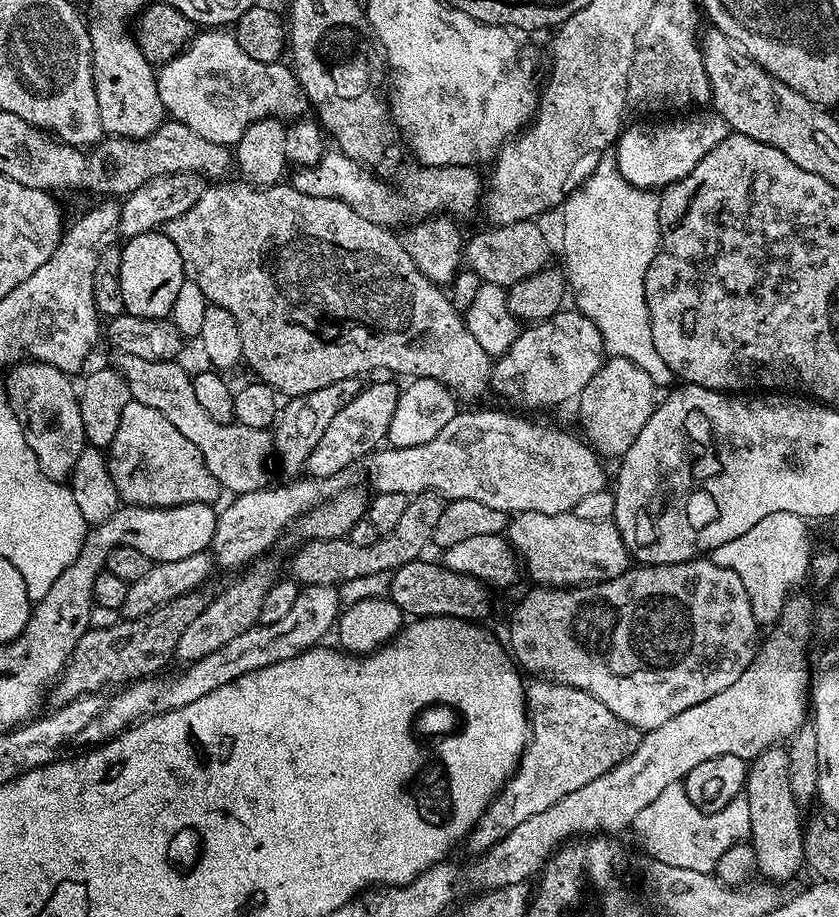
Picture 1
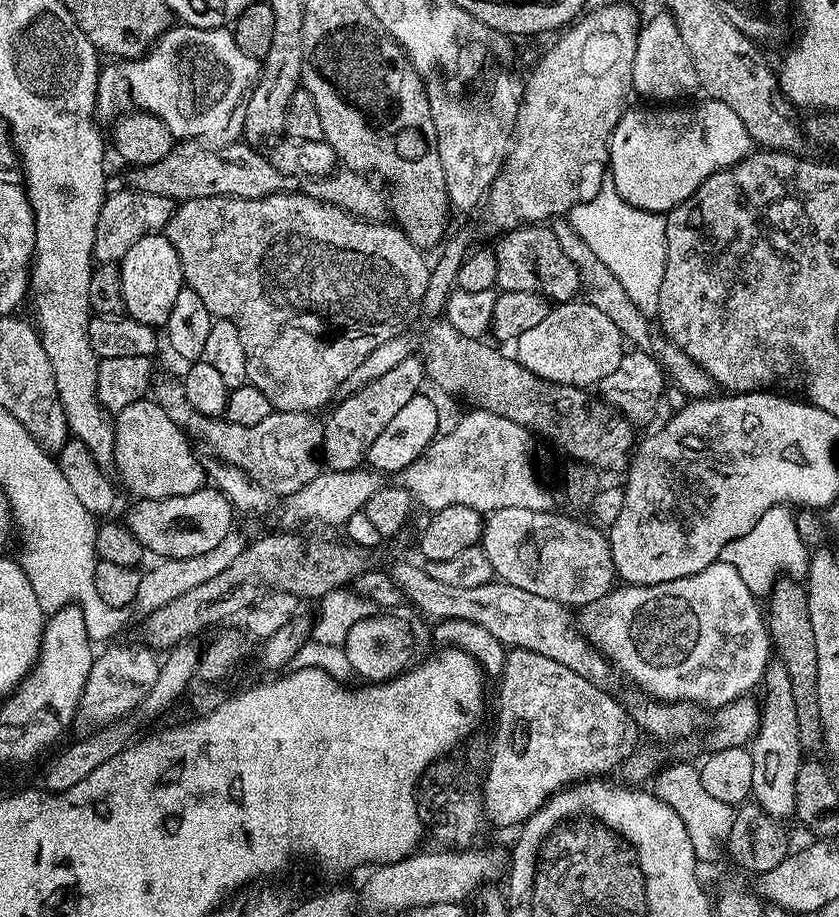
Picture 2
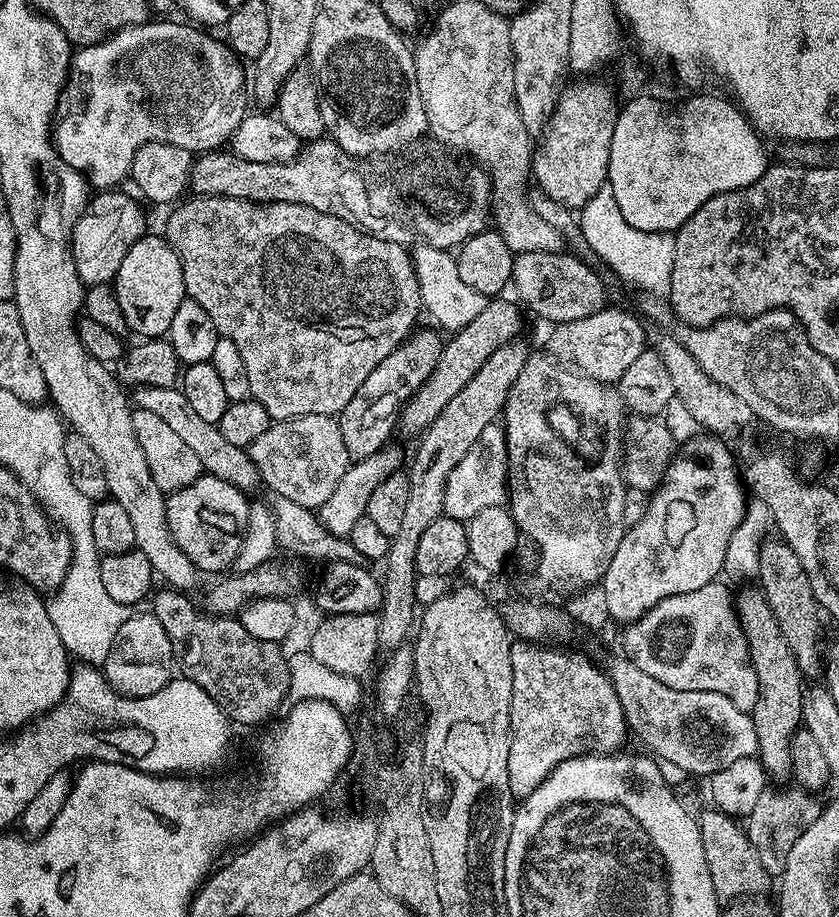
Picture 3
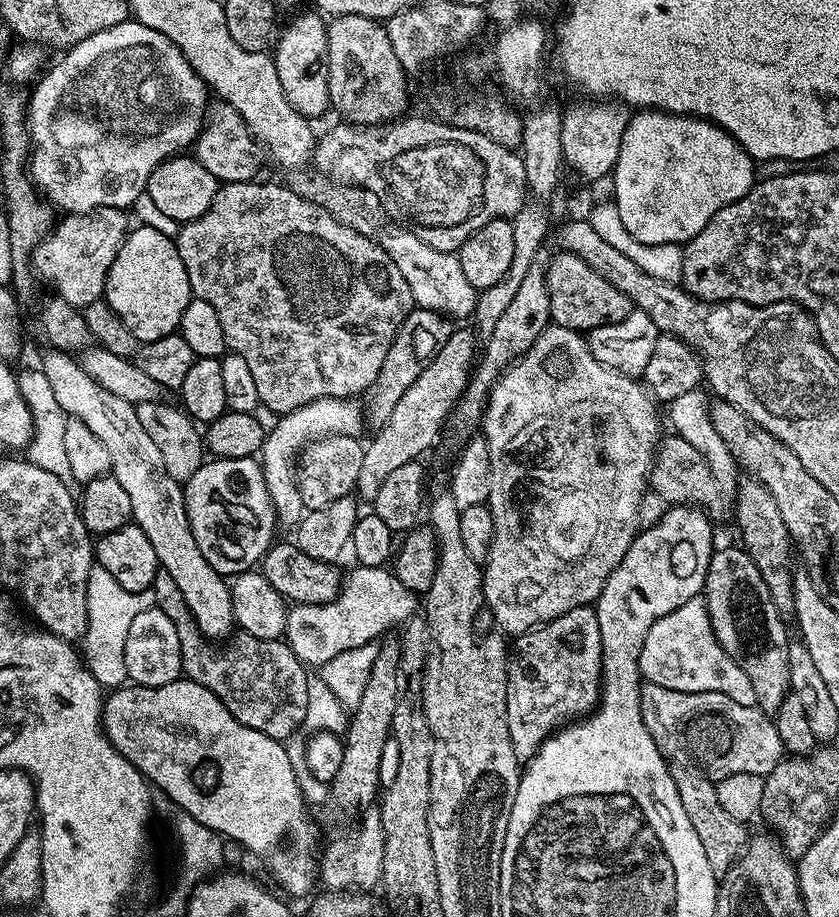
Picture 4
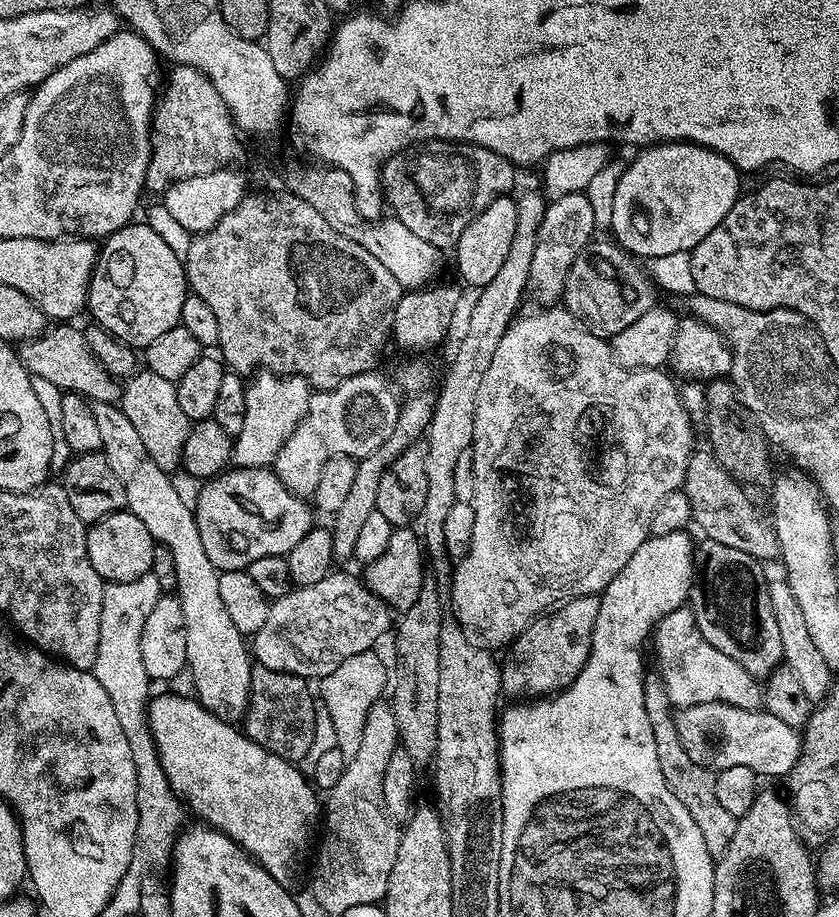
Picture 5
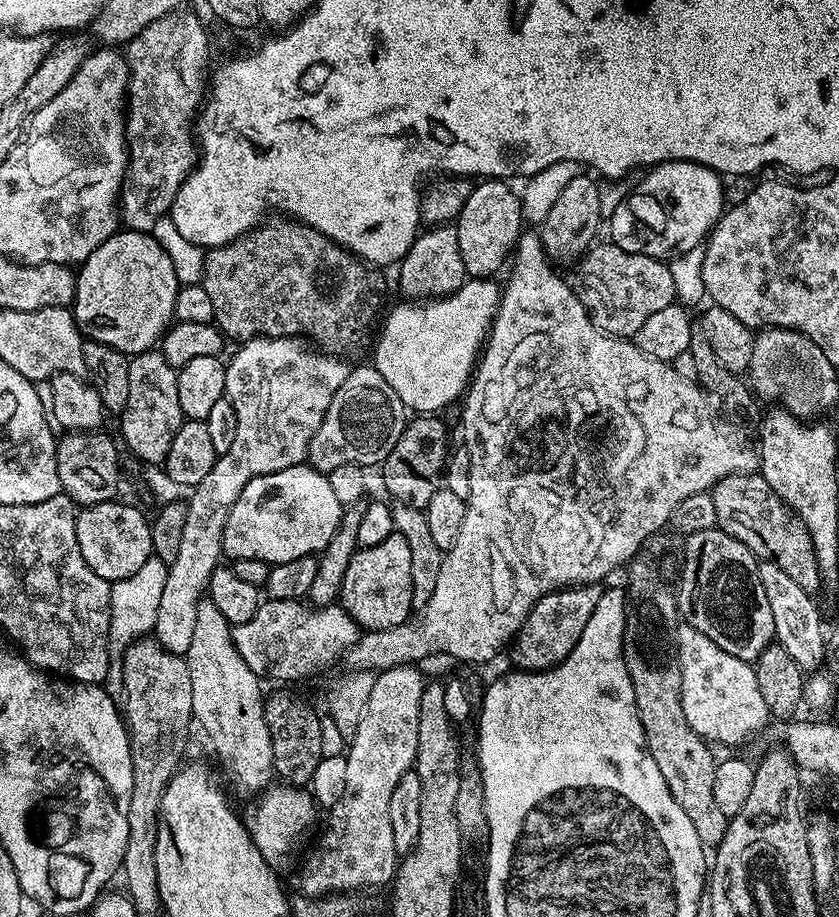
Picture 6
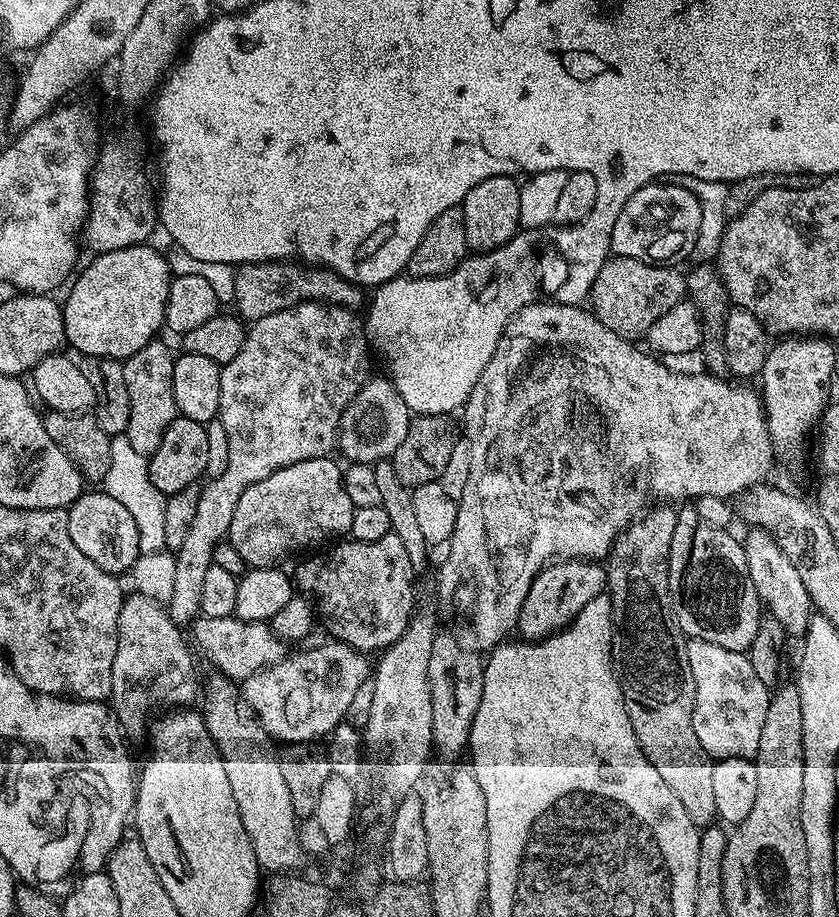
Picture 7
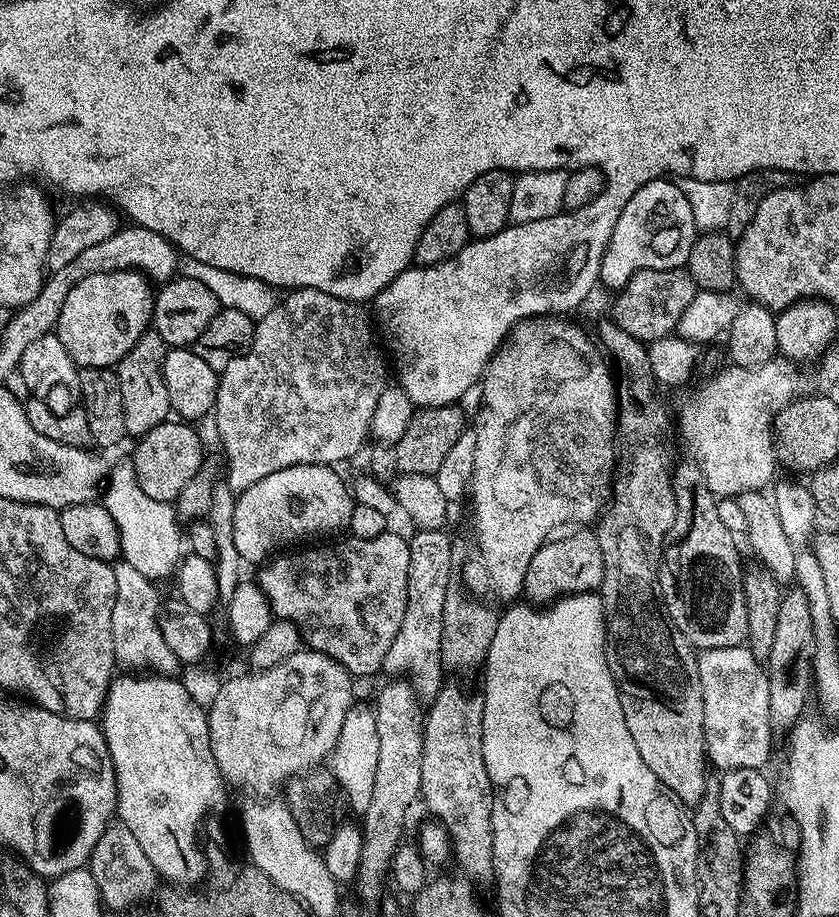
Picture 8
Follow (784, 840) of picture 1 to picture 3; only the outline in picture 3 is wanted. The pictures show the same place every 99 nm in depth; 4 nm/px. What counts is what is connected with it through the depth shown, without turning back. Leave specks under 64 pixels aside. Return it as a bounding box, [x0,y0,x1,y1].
[734,587,806,782]

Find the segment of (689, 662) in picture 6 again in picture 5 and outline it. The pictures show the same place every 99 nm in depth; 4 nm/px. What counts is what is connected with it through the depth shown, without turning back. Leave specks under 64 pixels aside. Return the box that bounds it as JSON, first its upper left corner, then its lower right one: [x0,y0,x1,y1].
[654,607,762,709]

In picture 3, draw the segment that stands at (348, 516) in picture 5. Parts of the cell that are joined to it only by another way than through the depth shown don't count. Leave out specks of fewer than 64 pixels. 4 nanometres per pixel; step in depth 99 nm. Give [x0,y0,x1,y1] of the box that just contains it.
[398,299,524,434]

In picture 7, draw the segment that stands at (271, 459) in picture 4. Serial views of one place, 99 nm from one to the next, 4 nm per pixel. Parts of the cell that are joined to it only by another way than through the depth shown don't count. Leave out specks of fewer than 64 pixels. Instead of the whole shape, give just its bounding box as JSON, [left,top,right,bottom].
[338,376,412,465]

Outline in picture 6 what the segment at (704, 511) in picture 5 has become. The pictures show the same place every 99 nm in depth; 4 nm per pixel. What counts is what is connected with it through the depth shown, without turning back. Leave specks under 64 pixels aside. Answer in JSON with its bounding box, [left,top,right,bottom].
[710,472,821,593]

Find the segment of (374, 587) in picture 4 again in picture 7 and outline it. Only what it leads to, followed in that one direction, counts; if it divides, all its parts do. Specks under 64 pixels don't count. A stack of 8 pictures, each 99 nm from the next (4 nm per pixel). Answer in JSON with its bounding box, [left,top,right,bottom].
[191,614,286,682]

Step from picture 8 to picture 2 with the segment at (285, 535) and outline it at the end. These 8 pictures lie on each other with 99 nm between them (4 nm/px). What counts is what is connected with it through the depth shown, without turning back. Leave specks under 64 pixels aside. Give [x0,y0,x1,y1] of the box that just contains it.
[126,486,234,559]

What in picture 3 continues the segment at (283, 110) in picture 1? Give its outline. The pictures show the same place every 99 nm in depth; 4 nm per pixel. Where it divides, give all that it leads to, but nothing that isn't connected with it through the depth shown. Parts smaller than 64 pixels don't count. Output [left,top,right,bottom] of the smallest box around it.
[54,20,250,190]

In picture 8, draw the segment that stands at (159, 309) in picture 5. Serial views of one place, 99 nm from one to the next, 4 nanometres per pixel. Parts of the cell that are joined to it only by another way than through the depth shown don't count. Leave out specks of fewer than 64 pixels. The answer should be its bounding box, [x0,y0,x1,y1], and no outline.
[54,272,154,368]

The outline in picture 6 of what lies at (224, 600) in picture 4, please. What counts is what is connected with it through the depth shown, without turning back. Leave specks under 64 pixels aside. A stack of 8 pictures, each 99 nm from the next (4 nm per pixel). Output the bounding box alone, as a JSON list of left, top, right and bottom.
[186,599,274,794]

